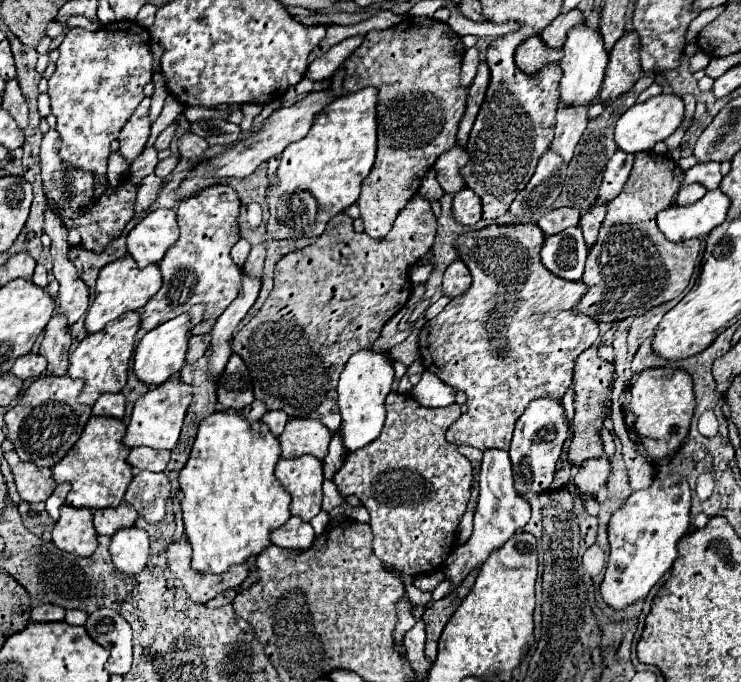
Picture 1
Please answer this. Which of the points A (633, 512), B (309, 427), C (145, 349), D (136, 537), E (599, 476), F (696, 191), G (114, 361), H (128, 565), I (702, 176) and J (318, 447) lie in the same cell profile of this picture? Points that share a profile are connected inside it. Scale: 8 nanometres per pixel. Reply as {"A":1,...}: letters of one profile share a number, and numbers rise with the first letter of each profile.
{"A":1,"B":2,"C":3,"D":4,"E":5,"F":6,"G":7,"H":4,"I":8,"J":2}

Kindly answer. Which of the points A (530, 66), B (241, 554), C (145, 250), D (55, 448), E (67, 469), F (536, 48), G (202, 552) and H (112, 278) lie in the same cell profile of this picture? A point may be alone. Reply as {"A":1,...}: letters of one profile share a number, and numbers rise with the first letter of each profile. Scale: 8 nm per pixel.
{"A":1,"B":2,"C":3,"D":4,"E":5,"F":1,"G":2,"H":6}

